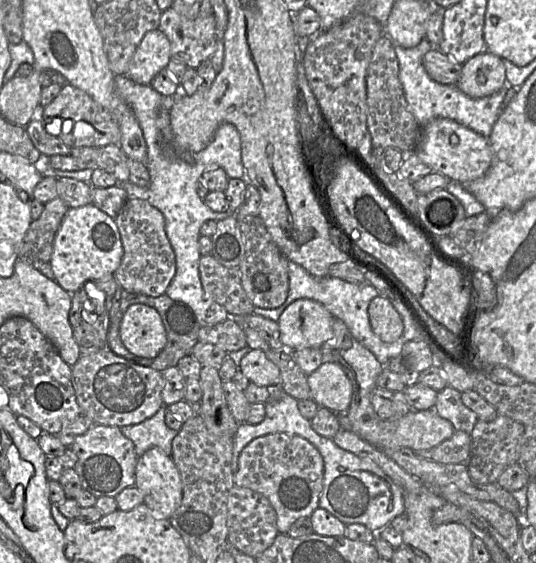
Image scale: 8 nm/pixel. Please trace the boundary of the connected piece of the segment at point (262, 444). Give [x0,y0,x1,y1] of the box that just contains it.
[234,433,323,534]

